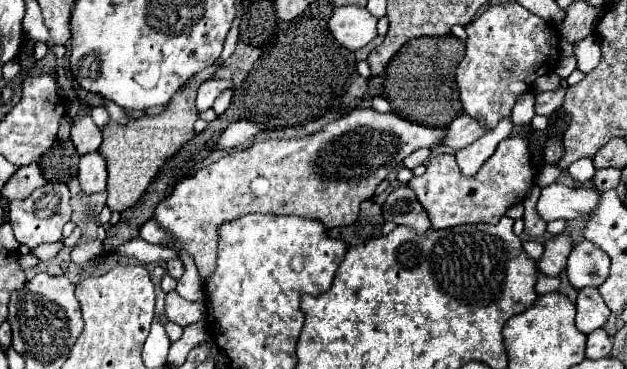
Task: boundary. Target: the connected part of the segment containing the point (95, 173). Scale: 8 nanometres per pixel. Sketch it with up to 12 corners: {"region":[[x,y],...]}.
{"region":[[99,150],[81,156],[79,182],[85,194],[105,190],[107,166]]}

